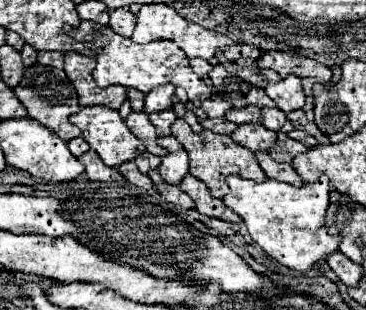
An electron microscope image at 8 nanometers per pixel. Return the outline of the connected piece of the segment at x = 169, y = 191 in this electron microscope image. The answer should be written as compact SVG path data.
M150 170L150 172L148 172L148 176L152 178L154 188L164 196L164 200L166 200L166 202L178 204L178 206L182 206L182 208L192 208L192 206L194 206L194 204L192 204L192 198L190 198L186 192L182 192L178 186L166 184L166 182L162 180L162 176L160 176L156 170Z

